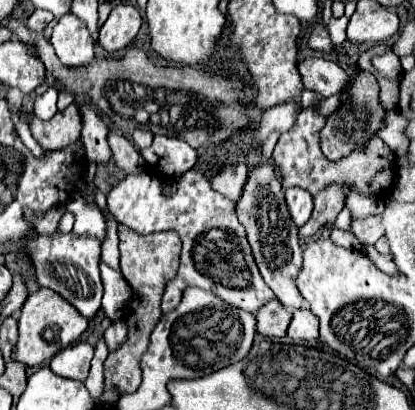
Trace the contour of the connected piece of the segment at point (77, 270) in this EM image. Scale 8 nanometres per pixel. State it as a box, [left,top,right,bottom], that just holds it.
[29,235,103,319]

